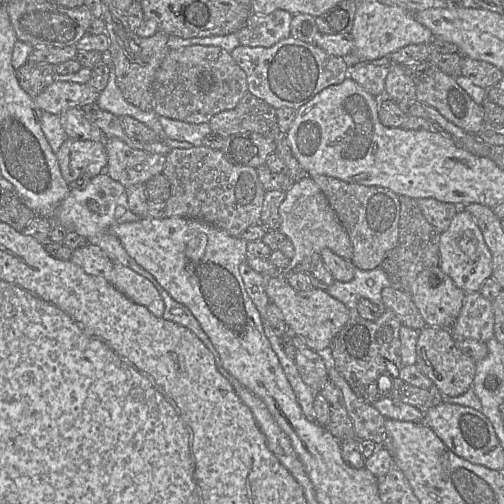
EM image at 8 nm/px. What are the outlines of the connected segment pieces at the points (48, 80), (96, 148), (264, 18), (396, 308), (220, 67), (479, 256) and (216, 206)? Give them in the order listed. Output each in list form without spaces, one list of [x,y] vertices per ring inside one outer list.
[[[27,62],[16,71],[21,88],[34,100],[54,82],[54,66],[47,63]]]
[[[68,138],[56,154],[61,174],[68,184],[80,177],[92,179],[106,171],[105,143]]]
[[[275,10],[269,15],[251,14],[237,32],[242,46],[269,48],[288,38],[293,15],[285,10]]]
[[[390,286],[381,291],[383,307],[391,310],[401,321],[402,325],[421,331],[426,323],[415,306],[411,294]]]
[[[186,46],[170,50],[157,71],[152,85],[153,110],[159,116],[186,123],[208,123],[219,112],[235,108],[246,92],[246,73],[234,61],[231,53],[217,46]]]
[[[462,208],[452,219],[447,230],[441,233],[439,244],[439,265],[441,271],[449,276],[454,284],[465,293],[480,292],[484,281],[492,277],[492,255],[485,244],[483,235],[472,215]]]
[[[193,146],[170,150],[162,173],[168,179],[171,191],[166,201],[165,218],[200,220],[233,237],[241,237],[248,227],[260,223],[266,191],[256,168],[231,164],[220,150]]]

